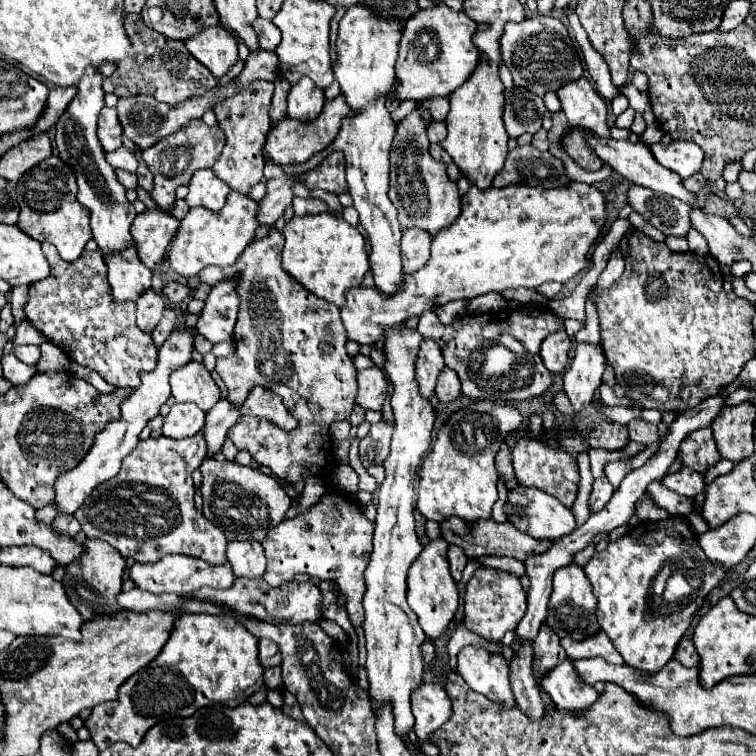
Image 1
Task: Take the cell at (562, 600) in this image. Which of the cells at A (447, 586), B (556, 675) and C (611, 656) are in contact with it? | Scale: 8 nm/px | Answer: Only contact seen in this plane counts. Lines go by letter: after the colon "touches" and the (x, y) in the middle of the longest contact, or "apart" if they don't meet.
A: apart
B: apart
C: touches (580, 640)

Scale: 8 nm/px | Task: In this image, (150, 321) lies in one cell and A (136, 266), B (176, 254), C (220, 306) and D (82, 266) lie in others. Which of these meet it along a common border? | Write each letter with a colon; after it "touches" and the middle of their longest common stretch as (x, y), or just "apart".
A: touches (141, 294)
B: apart
C: apart
D: touches (136, 319)

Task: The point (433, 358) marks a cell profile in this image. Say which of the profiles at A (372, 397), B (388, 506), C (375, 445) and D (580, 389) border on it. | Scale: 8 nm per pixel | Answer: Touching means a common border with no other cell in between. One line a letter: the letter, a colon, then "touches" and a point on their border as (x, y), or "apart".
A: apart
B: touches (415, 376)
C: apart
D: apart

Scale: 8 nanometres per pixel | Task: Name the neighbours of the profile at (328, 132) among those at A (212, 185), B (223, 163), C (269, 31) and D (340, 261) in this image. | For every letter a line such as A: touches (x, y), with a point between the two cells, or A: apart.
A: apart
B: touches (262, 145)
C: apart
D: apart

